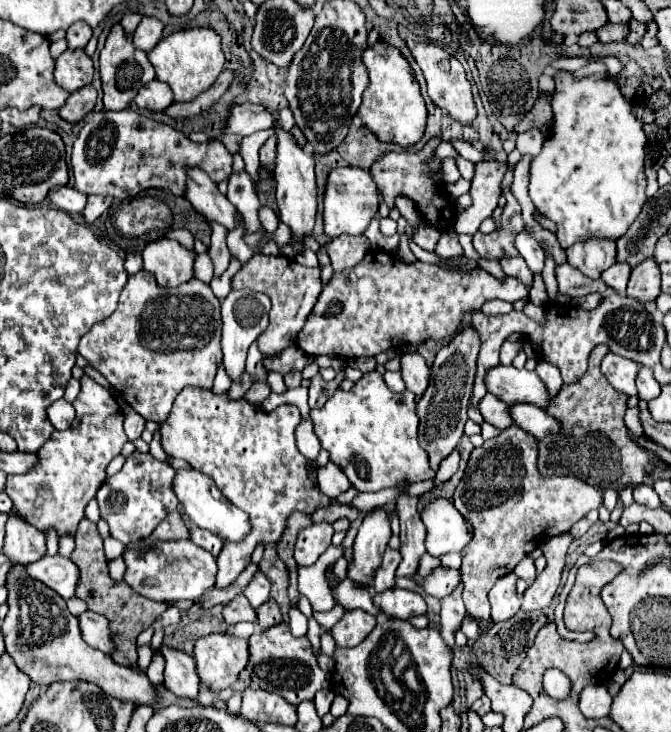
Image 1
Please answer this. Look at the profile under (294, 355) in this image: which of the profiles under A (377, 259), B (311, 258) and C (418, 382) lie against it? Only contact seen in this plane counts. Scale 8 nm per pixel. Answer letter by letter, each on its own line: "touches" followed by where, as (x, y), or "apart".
A: touches (303, 351)
B: apart
C: apart

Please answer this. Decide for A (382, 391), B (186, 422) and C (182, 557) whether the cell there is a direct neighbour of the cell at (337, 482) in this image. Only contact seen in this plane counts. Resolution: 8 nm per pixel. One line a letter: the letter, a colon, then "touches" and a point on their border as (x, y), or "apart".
A: touches (344, 472)
B: touches (322, 492)
C: apart

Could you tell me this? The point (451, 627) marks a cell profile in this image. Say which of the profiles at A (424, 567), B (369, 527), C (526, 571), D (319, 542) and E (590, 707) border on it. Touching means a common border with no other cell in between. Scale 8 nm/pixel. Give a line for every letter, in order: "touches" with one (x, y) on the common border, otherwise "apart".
A: apart
B: apart
C: apart
D: apart
E: apart

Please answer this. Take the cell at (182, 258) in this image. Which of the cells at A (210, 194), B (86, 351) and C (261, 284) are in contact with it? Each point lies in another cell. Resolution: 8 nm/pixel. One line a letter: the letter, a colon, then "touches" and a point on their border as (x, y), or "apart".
A: apart
B: touches (164, 286)
C: apart

